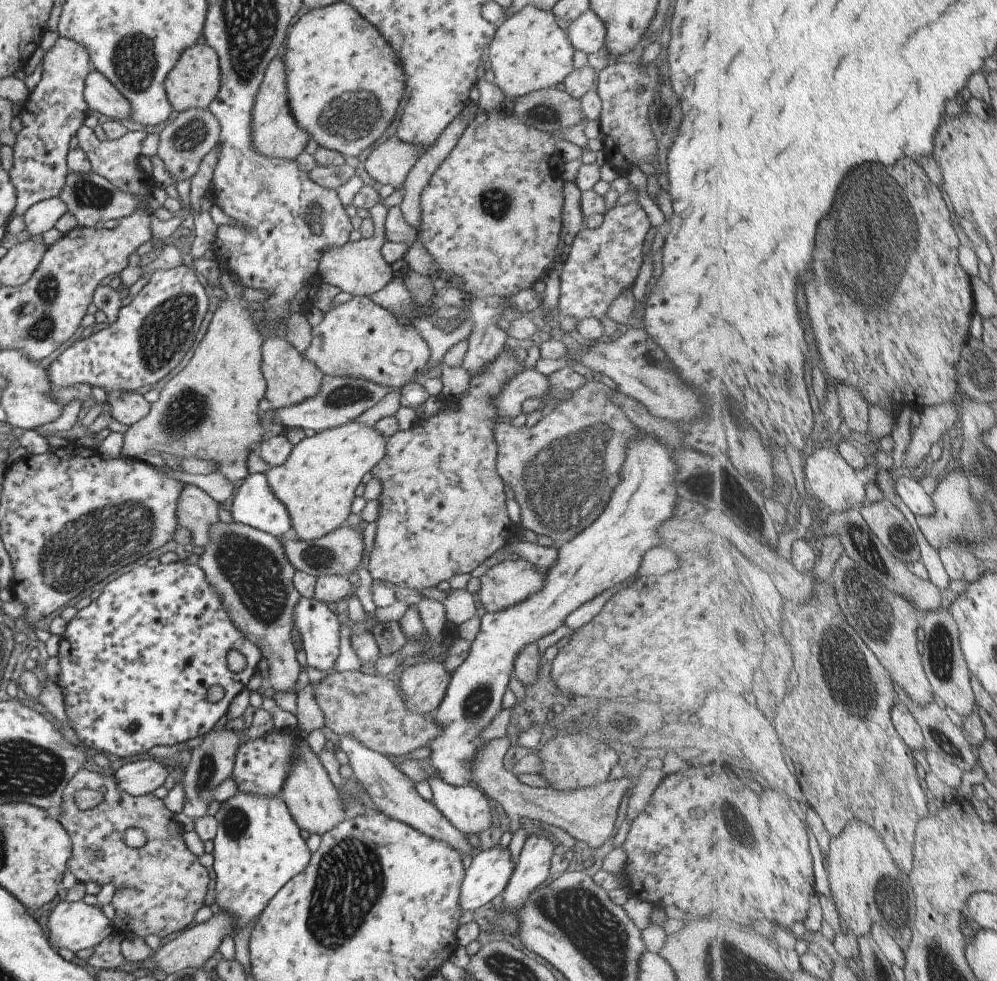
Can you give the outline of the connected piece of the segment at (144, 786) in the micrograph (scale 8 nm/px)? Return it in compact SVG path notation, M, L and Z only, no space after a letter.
M139 760L116 768L113 776L124 792L139 797L162 786L168 774L164 767L152 760Z

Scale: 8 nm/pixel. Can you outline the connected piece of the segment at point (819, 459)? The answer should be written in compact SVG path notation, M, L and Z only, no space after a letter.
M822 442L815 444L807 454L803 466L805 478L808 480L809 490L819 506L826 505L831 512L842 512L851 508L861 508L867 503L865 486L871 482L871 470L857 471L852 464L848 464L837 447L831 447Z

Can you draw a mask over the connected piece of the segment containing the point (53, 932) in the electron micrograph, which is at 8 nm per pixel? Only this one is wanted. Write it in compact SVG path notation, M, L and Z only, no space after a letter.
M61 902L47 918L49 938L72 953L99 945L113 932L99 907L80 902Z

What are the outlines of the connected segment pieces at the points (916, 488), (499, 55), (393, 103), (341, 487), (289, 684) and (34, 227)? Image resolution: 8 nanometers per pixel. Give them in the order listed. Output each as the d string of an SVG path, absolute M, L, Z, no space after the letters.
M904 471L898 472L896 490L899 497L916 516L933 517L935 515L936 507L933 498L923 490L917 476L908 478Z
M527 4L509 17L501 18L485 53L487 53L490 70L495 77L493 84L500 89L504 97L504 100L499 104L503 110L512 109L512 100L515 97L522 97L540 89L549 89L555 84L561 83L573 71L571 65L572 47L568 42L566 32L559 29L551 10L543 10L535 5Z
M342 1L305 12L288 30L289 34L286 35L287 40L284 42L286 48L282 62L284 63L286 77L288 106L295 123L302 130L305 130L319 147L339 152L344 158L358 156L363 150L367 149L373 142L381 137L385 129L392 123L395 112L397 112L397 106L399 106L401 96L405 93L406 88L406 75L400 61L376 28L369 24L369 22L366 22L365 18L362 18L349 4L343 3Z
M355 420L315 432L292 446L283 464L265 472L269 489L287 510L295 537L305 541L321 537L345 524L355 498L355 487L363 475L381 461L386 444L374 425L357 424Z
M217 520L209 528L208 536L209 541L199 555L198 568L220 595L233 627L256 645L267 660L266 682L273 693L295 693L300 667L296 662L290 632L293 610L300 597L293 589L294 569L282 554L279 538L233 520L225 524Z
M58 196L37 202L22 215L24 230L30 235L50 230L65 211L67 211L66 204Z

